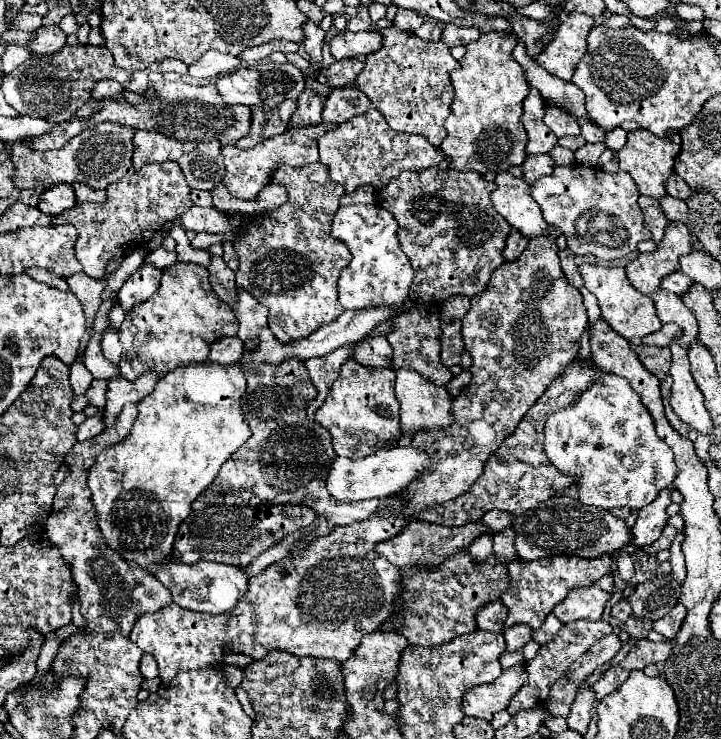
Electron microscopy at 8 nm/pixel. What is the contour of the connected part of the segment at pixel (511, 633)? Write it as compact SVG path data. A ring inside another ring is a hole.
M516 625L516 627L504 627L504 639L508 645L508 651L518 651L522 649L530 637L532 637L532 629L530 625Z

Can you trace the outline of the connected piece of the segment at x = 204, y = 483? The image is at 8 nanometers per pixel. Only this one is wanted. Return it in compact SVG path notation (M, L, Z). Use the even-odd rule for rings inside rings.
M242 361L232 365L190 363L166 373L158 381L156 389L138 403L138 417L128 437L122 443L104 449L88 473L88 487L92 491L92 503L98 511L98 525L110 549L118 551L126 561L134 561L138 567L150 571L164 587L172 591L174 603L190 611L226 613L234 609L238 599L248 589L248 577L240 567L208 563L200 565L200 573L192 573L192 567L190 573L186 573L184 565L164 563L172 557L172 543L178 525L190 515L192 501L214 481L222 463L228 461L230 455L236 453L236 449L250 437L250 427L242 413L244 391L246 373Z

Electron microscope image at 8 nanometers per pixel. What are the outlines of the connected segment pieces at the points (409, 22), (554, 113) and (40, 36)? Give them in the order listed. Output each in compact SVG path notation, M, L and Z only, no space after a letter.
M398 9L394 21L392 21L396 27L400 27L402 31L416 31L418 25L424 23L424 17L410 11L410 9Z
M554 105L546 107L546 115L544 115L544 123L552 129L552 133L556 133L556 137L564 137L564 135L578 135L580 127L574 121L574 117Z
M46 25L34 31L34 41L30 43L30 47L38 55L50 55L66 45L66 37L68 35L58 25Z

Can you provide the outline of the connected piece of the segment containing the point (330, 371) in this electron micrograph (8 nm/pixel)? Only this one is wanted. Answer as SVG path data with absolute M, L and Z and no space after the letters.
M342 345L338 347L336 351L324 355L324 357L314 357L314 359L308 359L304 361L308 373L310 373L310 379L314 383L314 387L318 389L318 397L310 403L308 407L308 413L310 413L310 419L314 419L314 411L324 403L326 395L328 395L328 389L330 385L334 383L334 379L338 377L340 373L340 367L342 363L350 359L350 353L348 353L348 345Z

